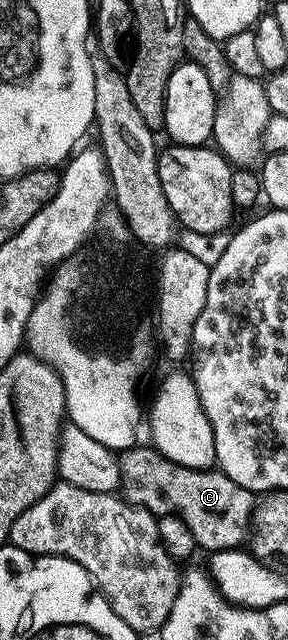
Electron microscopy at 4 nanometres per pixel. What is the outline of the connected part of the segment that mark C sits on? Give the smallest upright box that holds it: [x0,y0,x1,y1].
[119,446,256,553]

